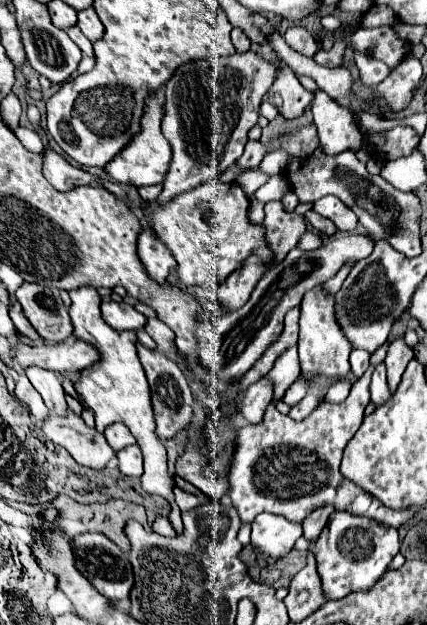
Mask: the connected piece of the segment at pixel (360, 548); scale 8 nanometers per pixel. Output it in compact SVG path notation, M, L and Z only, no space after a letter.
M334 511L322 535L310 547L316 557L326 599L344 599L354 591L370 589L382 577L394 555L400 551L400 541L394 527L386 527L374 519L356 517L346 511Z

